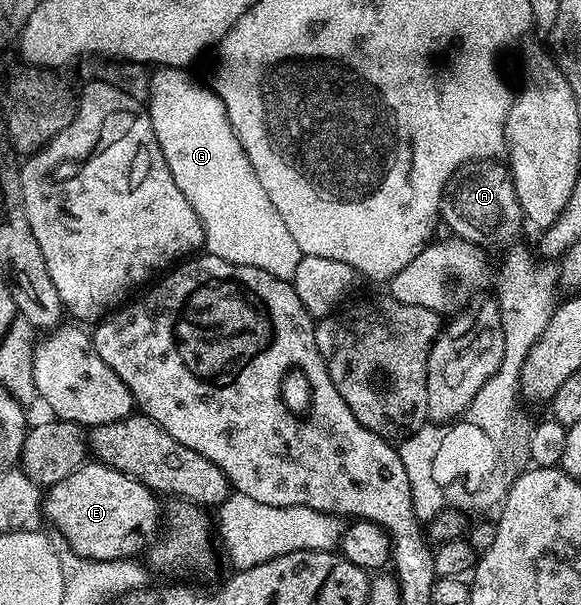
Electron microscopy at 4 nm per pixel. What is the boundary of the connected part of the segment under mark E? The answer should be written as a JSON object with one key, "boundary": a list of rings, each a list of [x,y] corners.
{"boundary":[[[87,462],[71,478],[63,478],[44,493],[44,515],[70,546],[86,560],[137,558],[158,539],[163,524],[163,504],[141,480],[100,462]]]}

